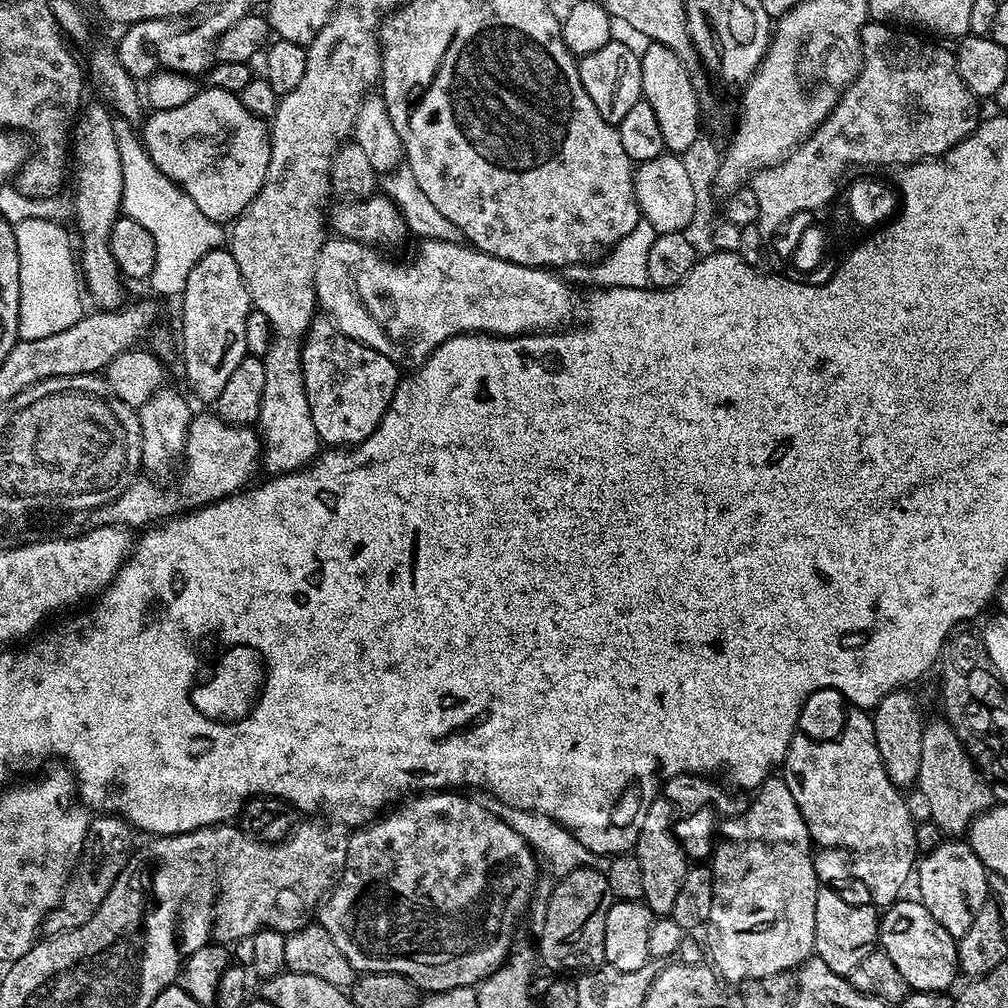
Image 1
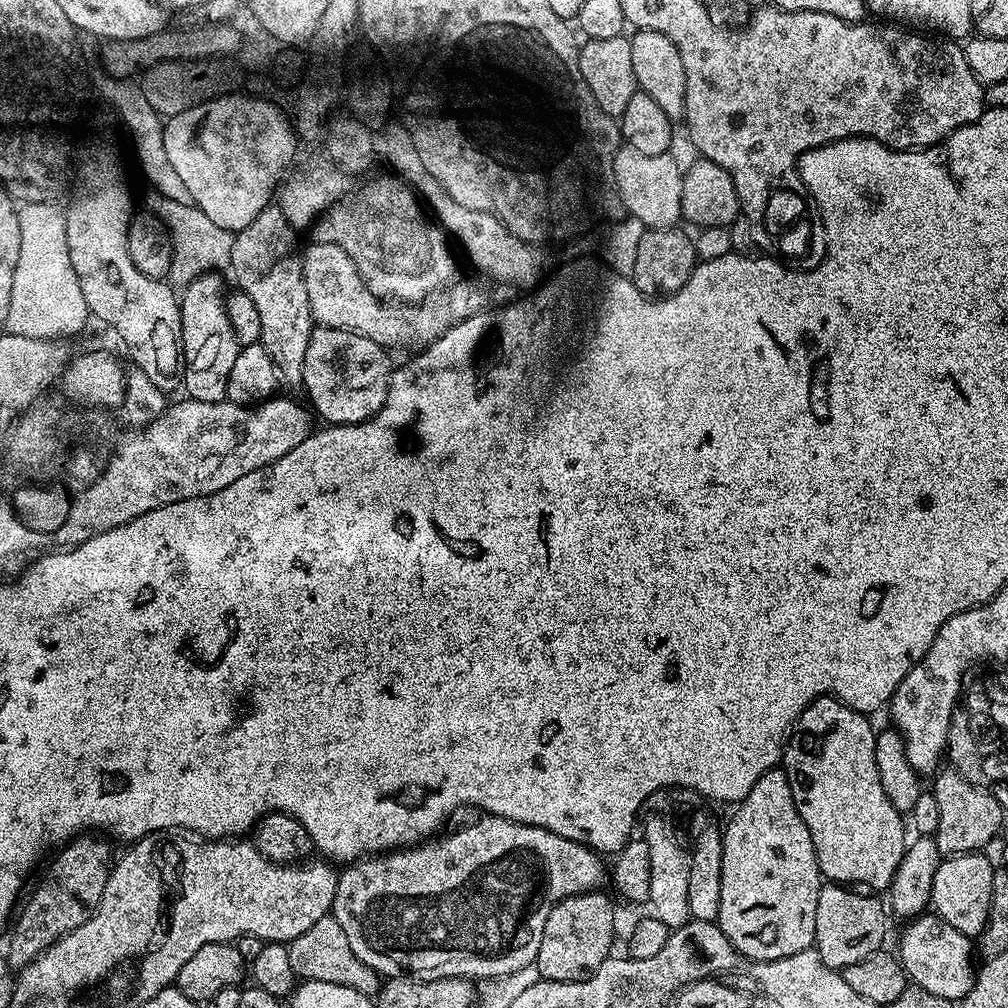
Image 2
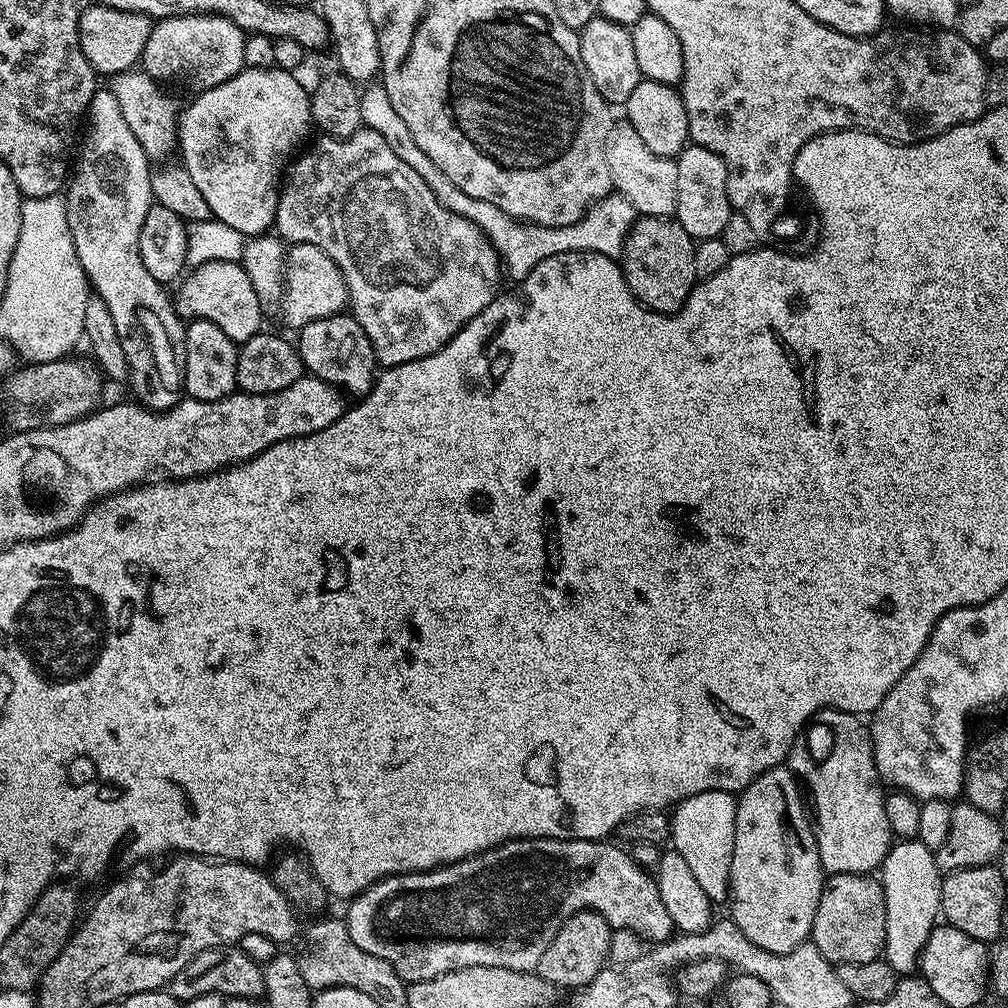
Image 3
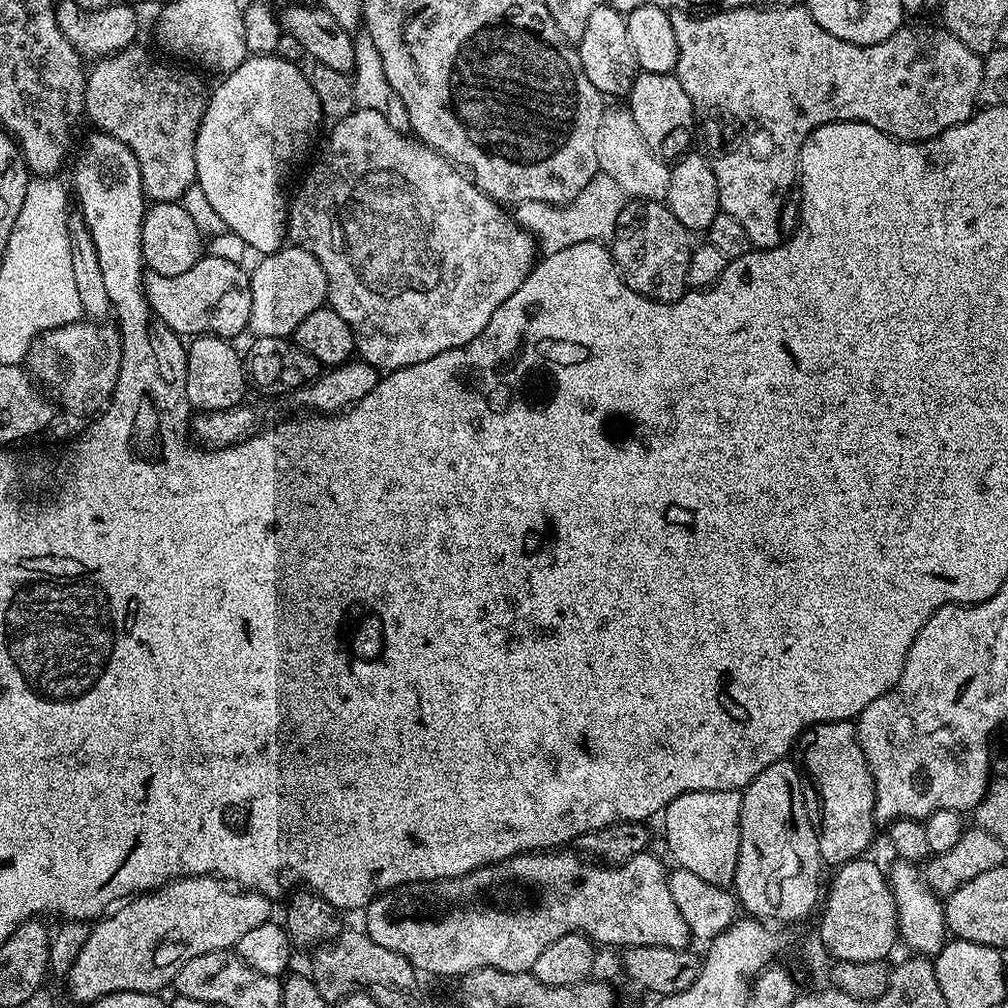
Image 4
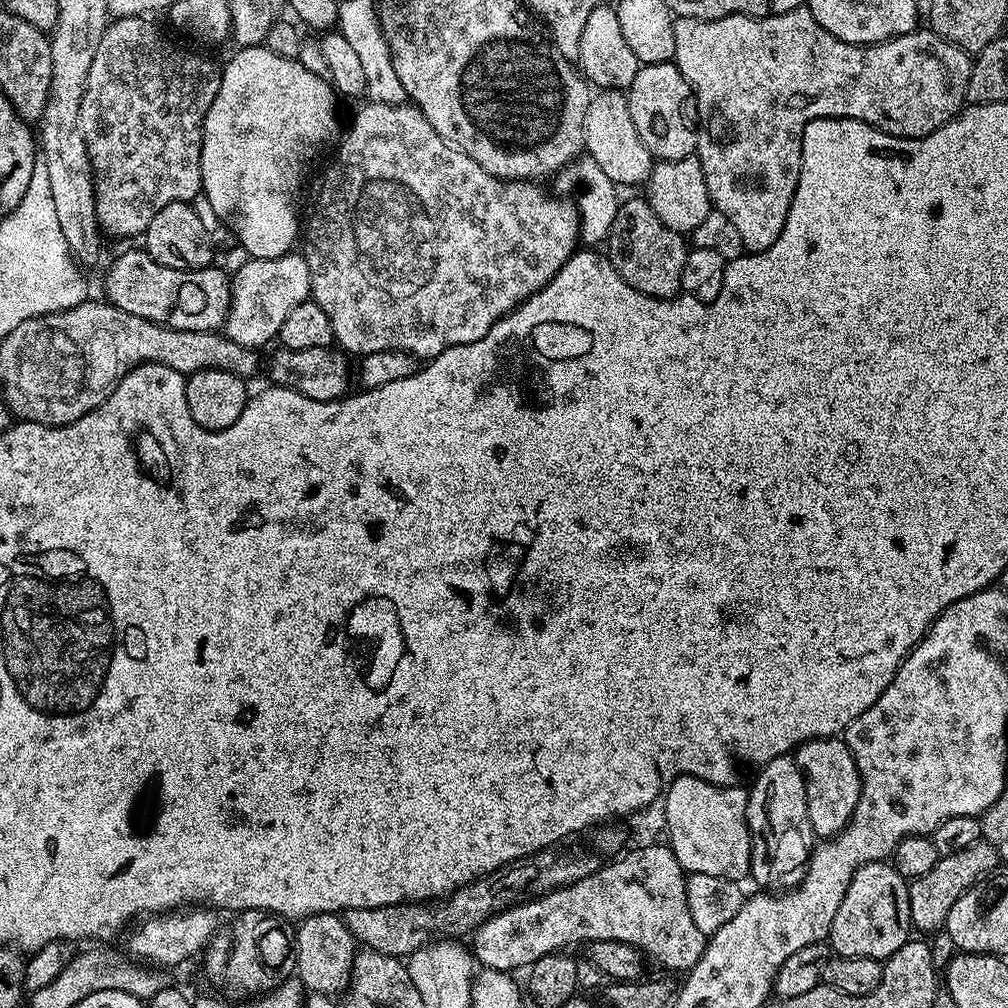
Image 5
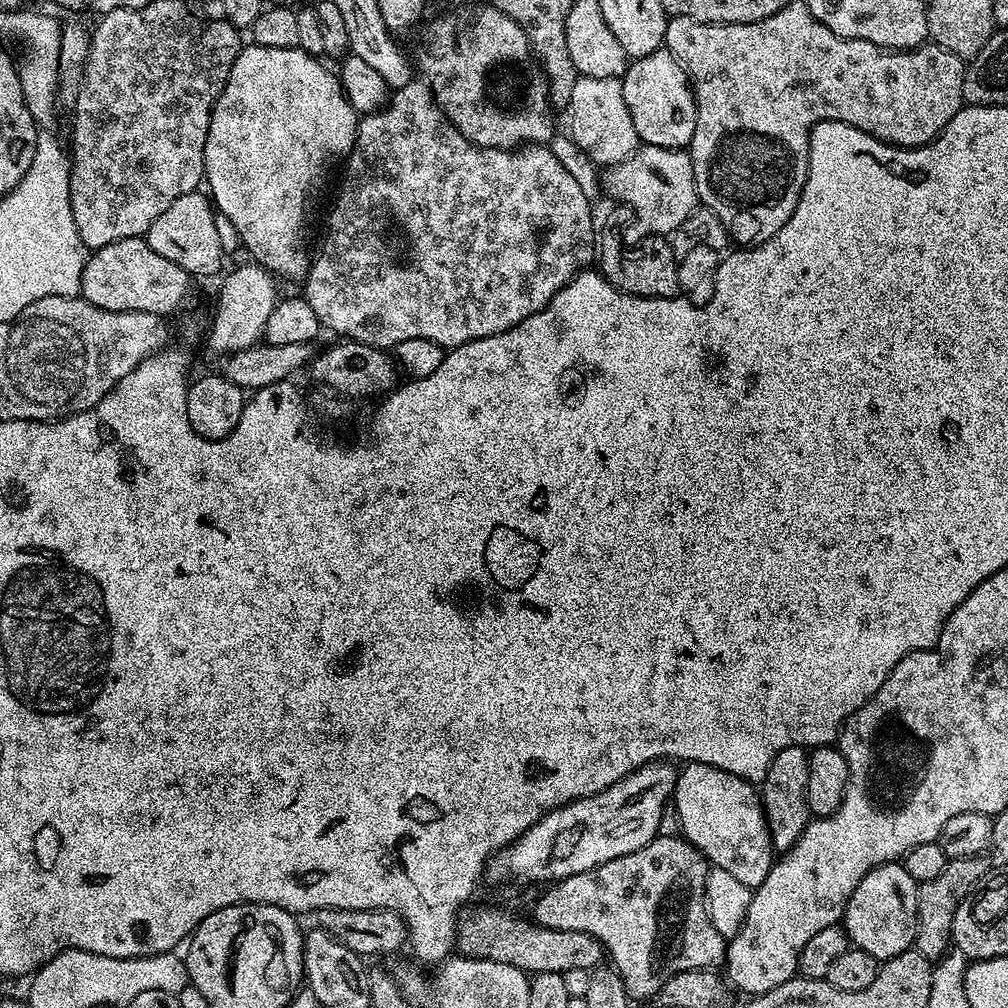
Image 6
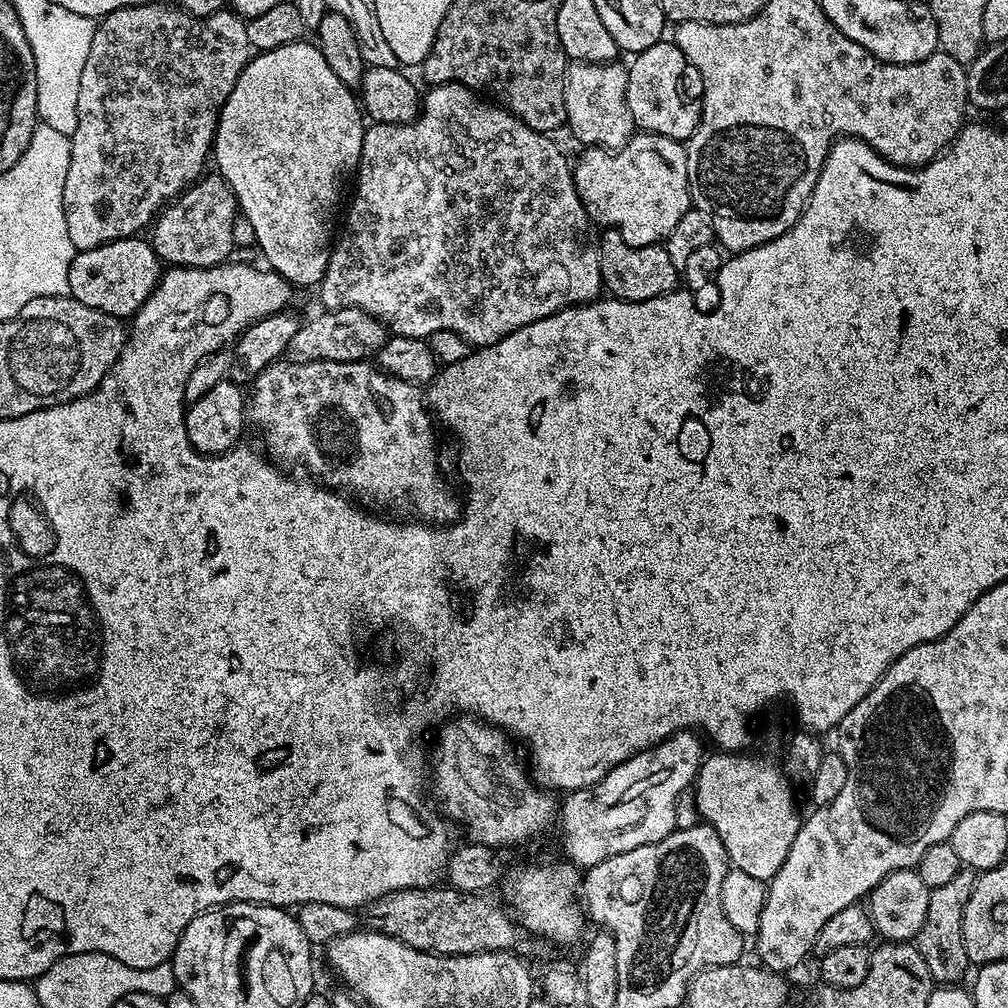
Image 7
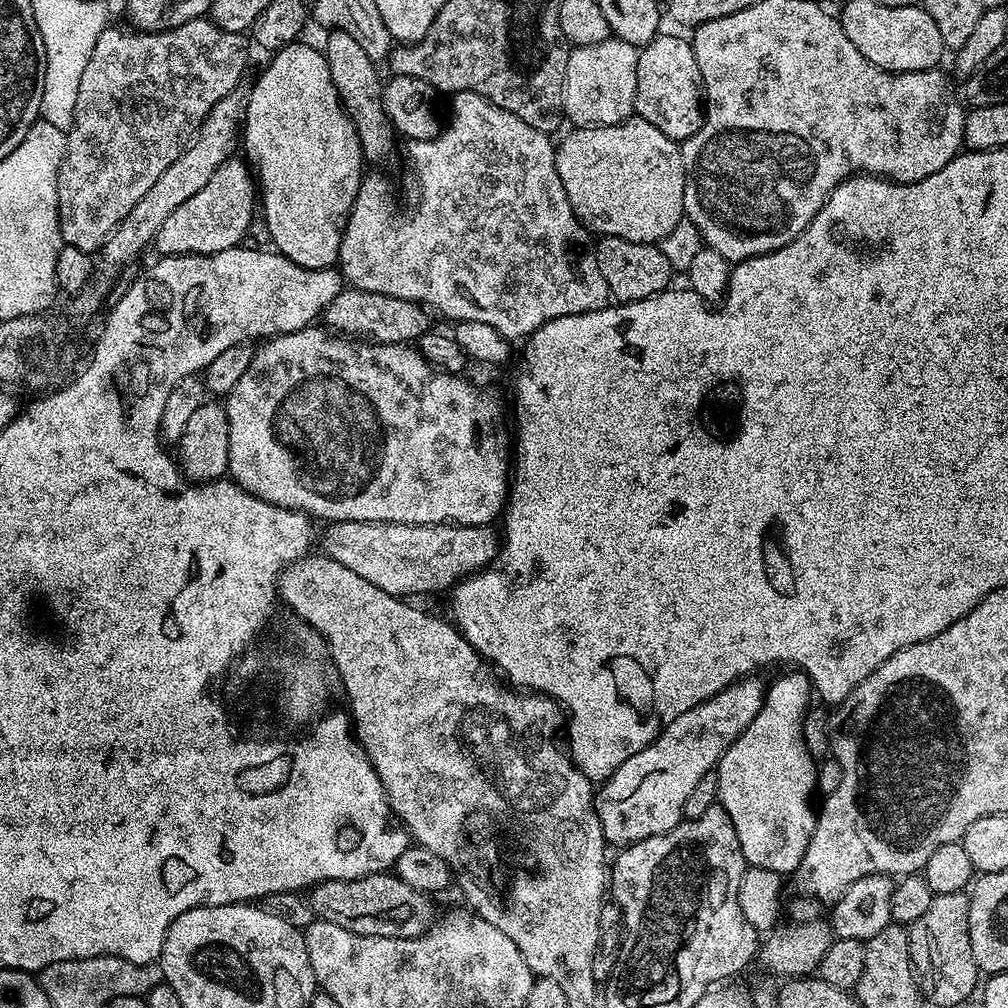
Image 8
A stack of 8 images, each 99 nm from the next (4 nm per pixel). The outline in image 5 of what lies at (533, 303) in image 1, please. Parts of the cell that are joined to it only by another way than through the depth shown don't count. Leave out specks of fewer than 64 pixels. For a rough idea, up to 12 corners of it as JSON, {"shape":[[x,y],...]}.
{"shape":[[303,255],[231,273],[223,335],[257,350],[312,294]]}

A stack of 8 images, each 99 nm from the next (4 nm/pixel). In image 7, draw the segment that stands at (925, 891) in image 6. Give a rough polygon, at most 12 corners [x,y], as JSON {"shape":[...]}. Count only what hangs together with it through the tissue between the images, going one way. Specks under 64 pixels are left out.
{"shape":[[977,873],[930,891],[914,943],[937,985],[970,968],[962,918]]}

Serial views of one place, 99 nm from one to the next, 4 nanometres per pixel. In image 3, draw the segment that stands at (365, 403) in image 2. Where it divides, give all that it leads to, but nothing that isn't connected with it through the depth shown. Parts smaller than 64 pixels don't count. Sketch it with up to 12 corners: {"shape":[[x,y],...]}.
{"shape":[[351,314],[321,320],[305,369],[349,397],[367,396],[378,365]]}

